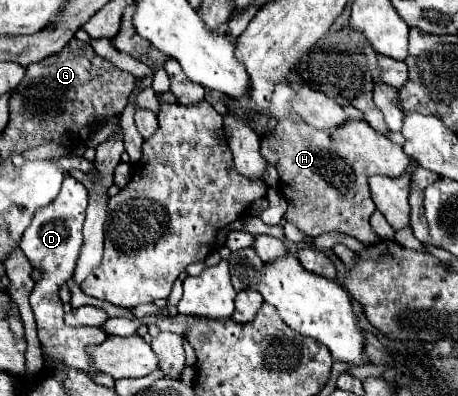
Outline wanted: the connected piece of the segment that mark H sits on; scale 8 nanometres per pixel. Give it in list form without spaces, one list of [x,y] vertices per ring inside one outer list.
[[[353,118],[345,120],[341,128],[333,128],[333,132],[317,130],[305,122],[293,124],[293,120],[281,120],[271,130],[271,134],[261,140],[261,156],[279,172],[279,188],[289,204],[285,214],[287,222],[295,224],[305,236],[311,238],[325,232],[341,232],[357,238],[361,244],[369,244],[369,214],[363,214],[363,194],[367,194],[363,192],[363,180],[373,174],[397,178],[409,166],[409,156],[399,144],[391,142],[387,136],[377,134],[367,122]]]

